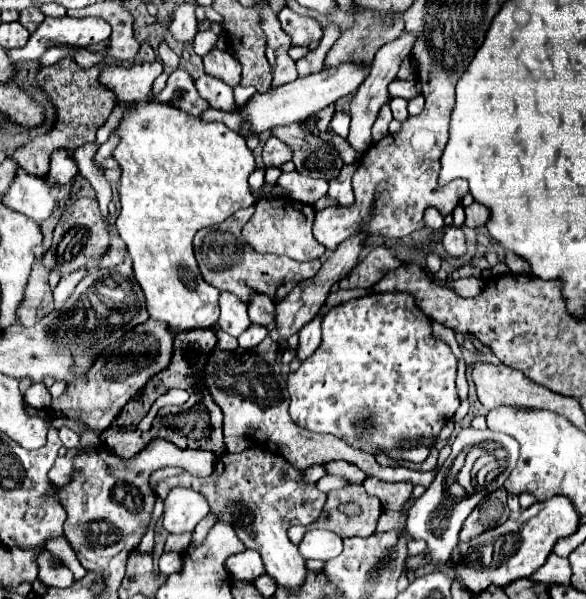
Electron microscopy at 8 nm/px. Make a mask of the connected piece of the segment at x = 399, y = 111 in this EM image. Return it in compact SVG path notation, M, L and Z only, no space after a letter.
M393 98L391 102L389 102L389 106L391 106L391 110L393 110L393 118L395 120L399 120L399 122L403 122L409 114L407 114L407 100L405 98Z

